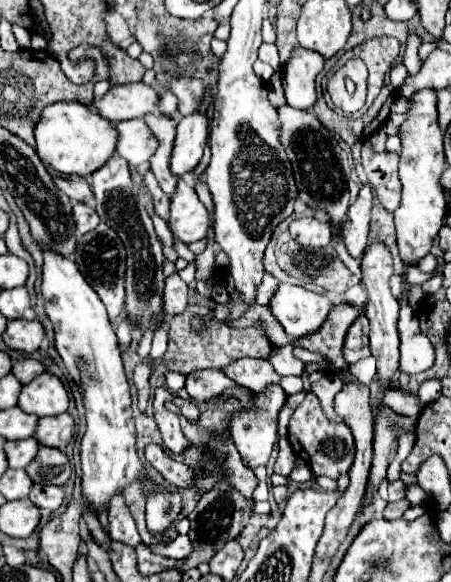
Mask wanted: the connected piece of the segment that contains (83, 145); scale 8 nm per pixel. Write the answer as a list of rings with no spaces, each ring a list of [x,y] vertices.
[[[56,102],[42,110],[42,118],[34,128],[36,152],[42,162],[62,174],[90,176],[102,168],[114,154],[118,132],[112,122],[102,118],[96,110],[78,102]]]

